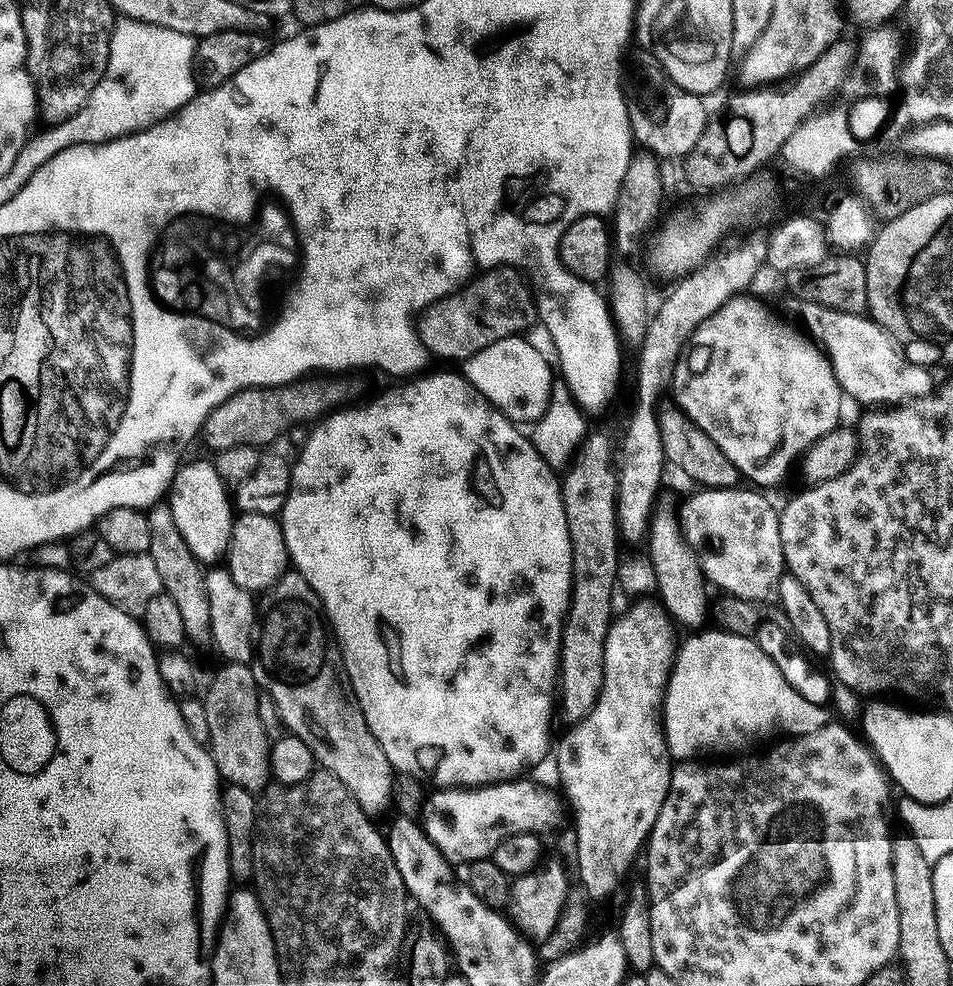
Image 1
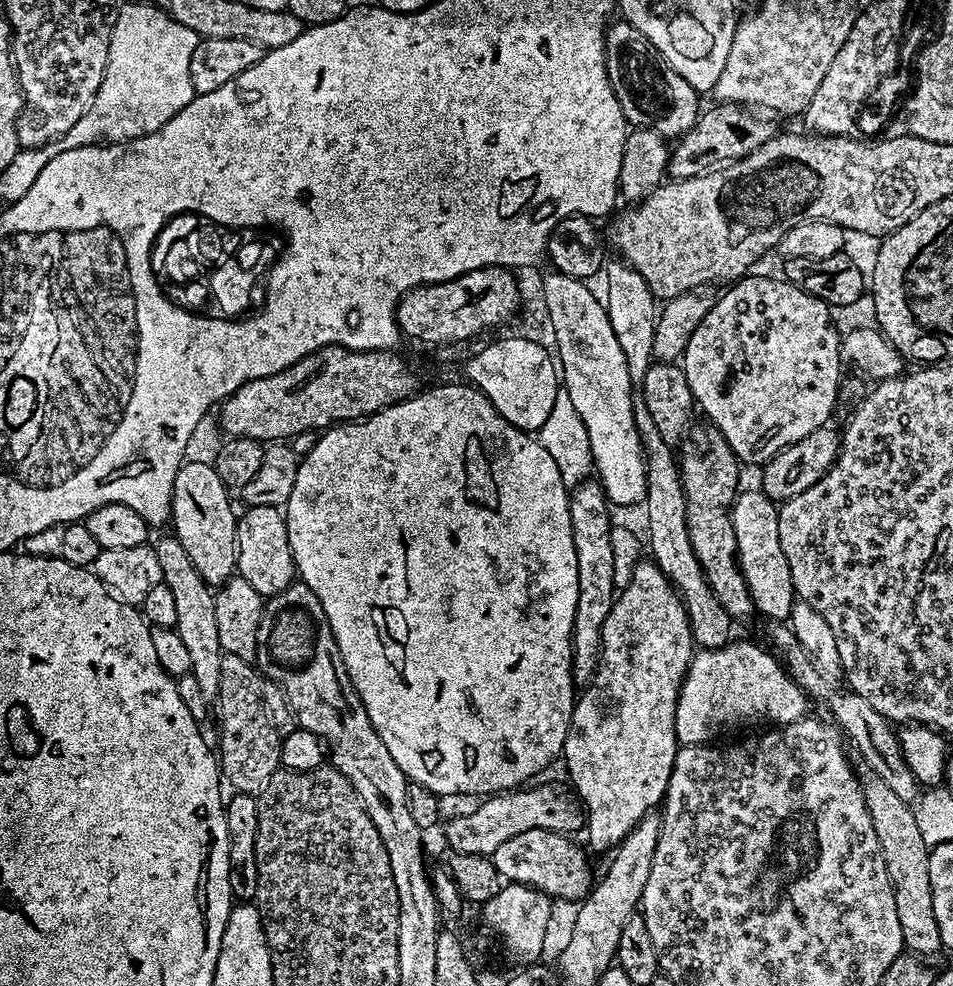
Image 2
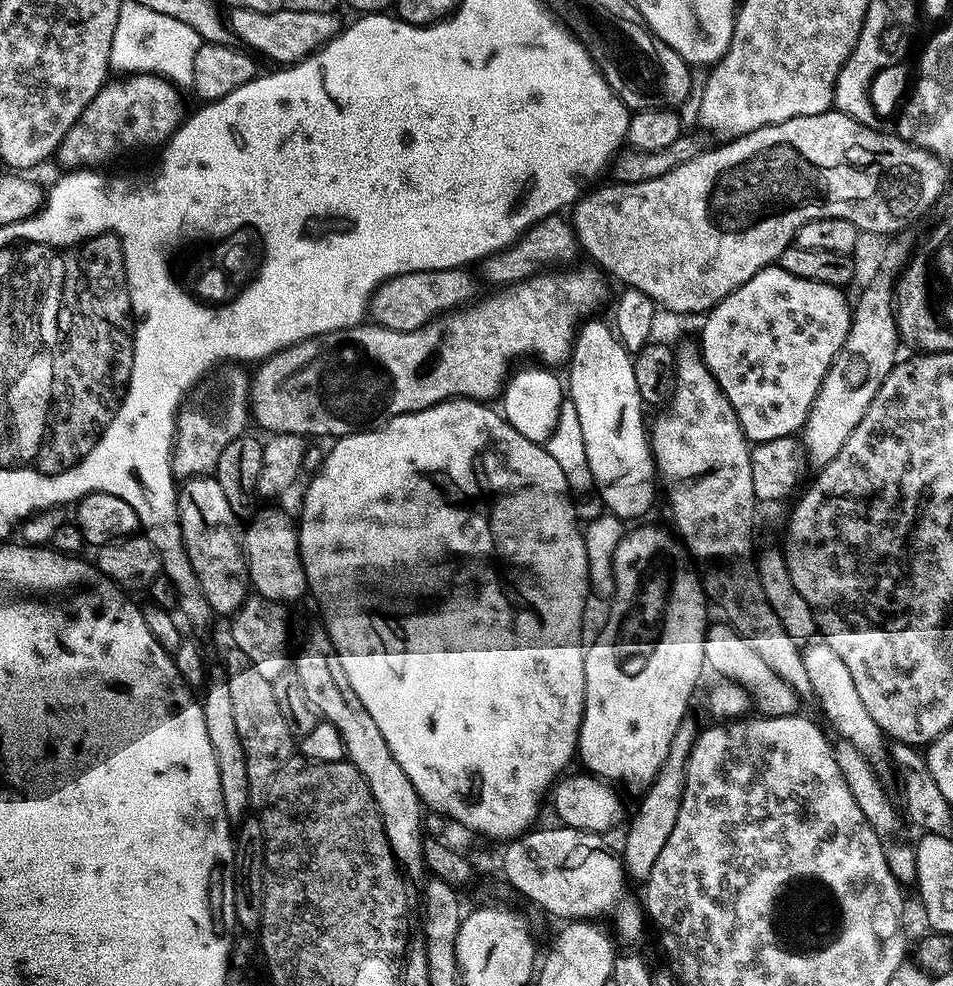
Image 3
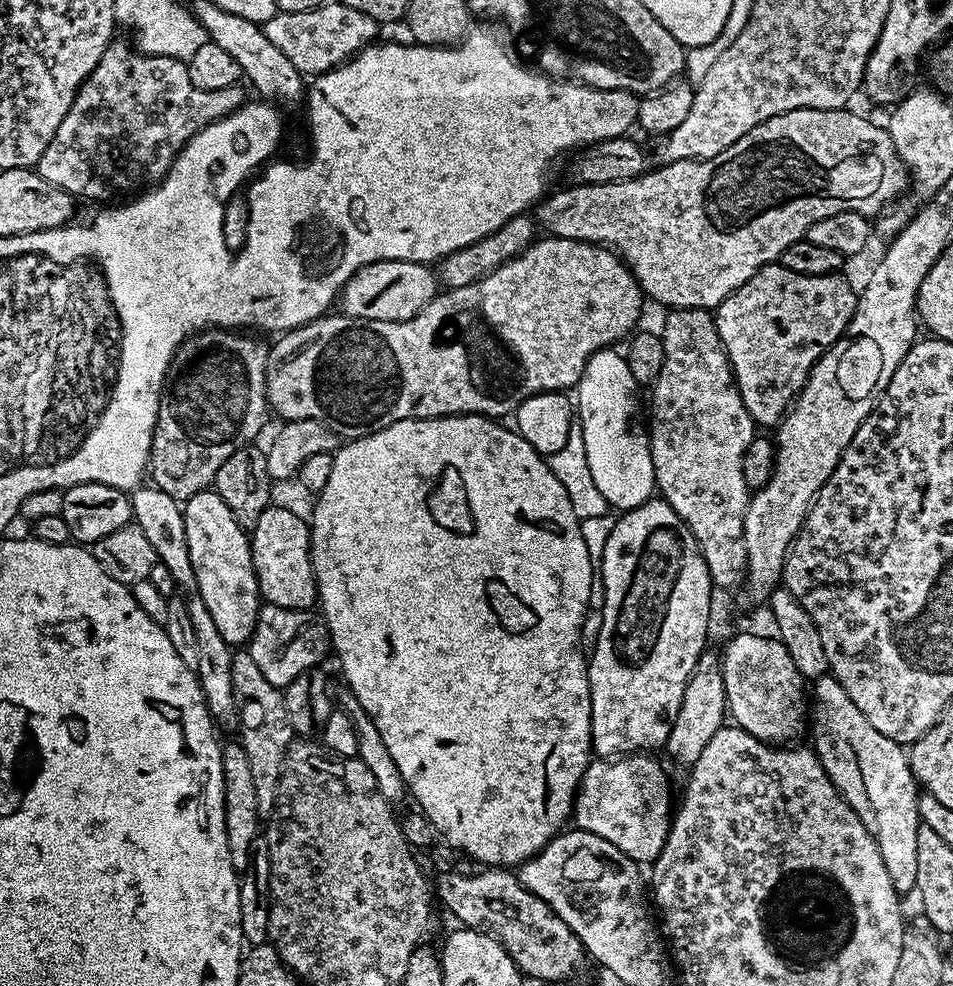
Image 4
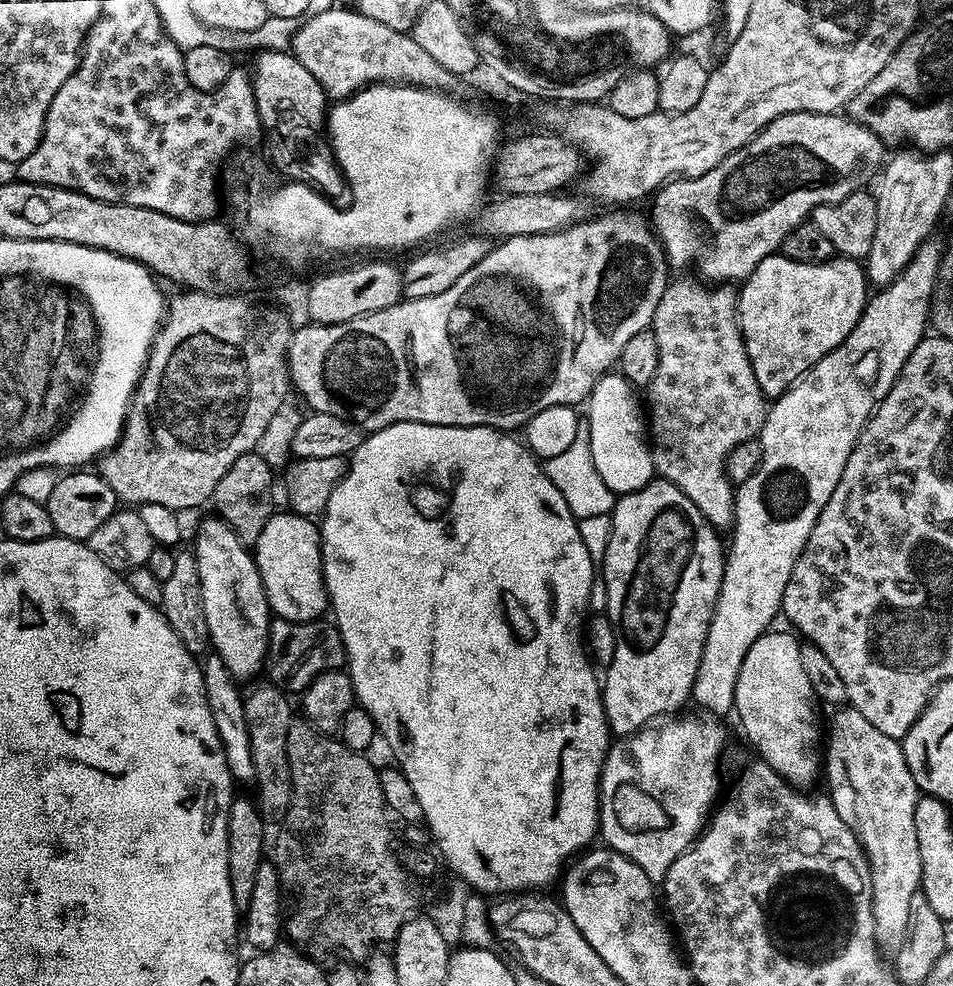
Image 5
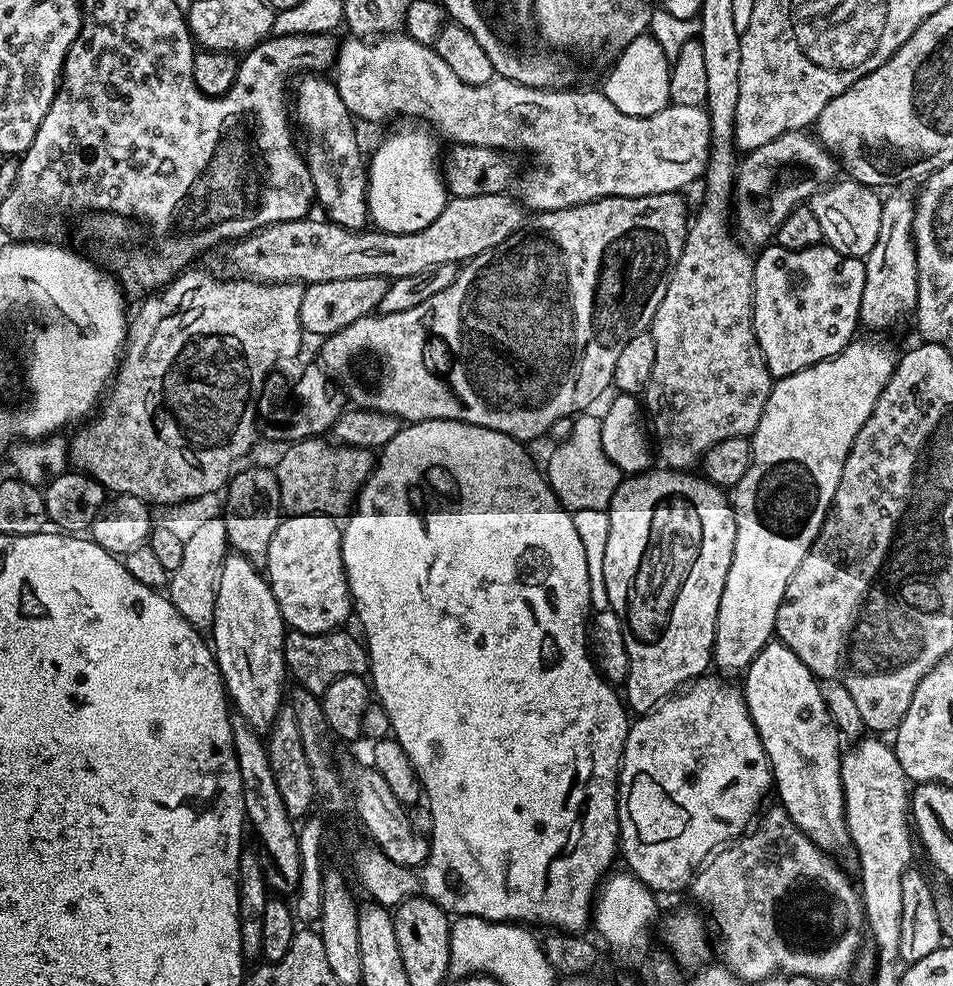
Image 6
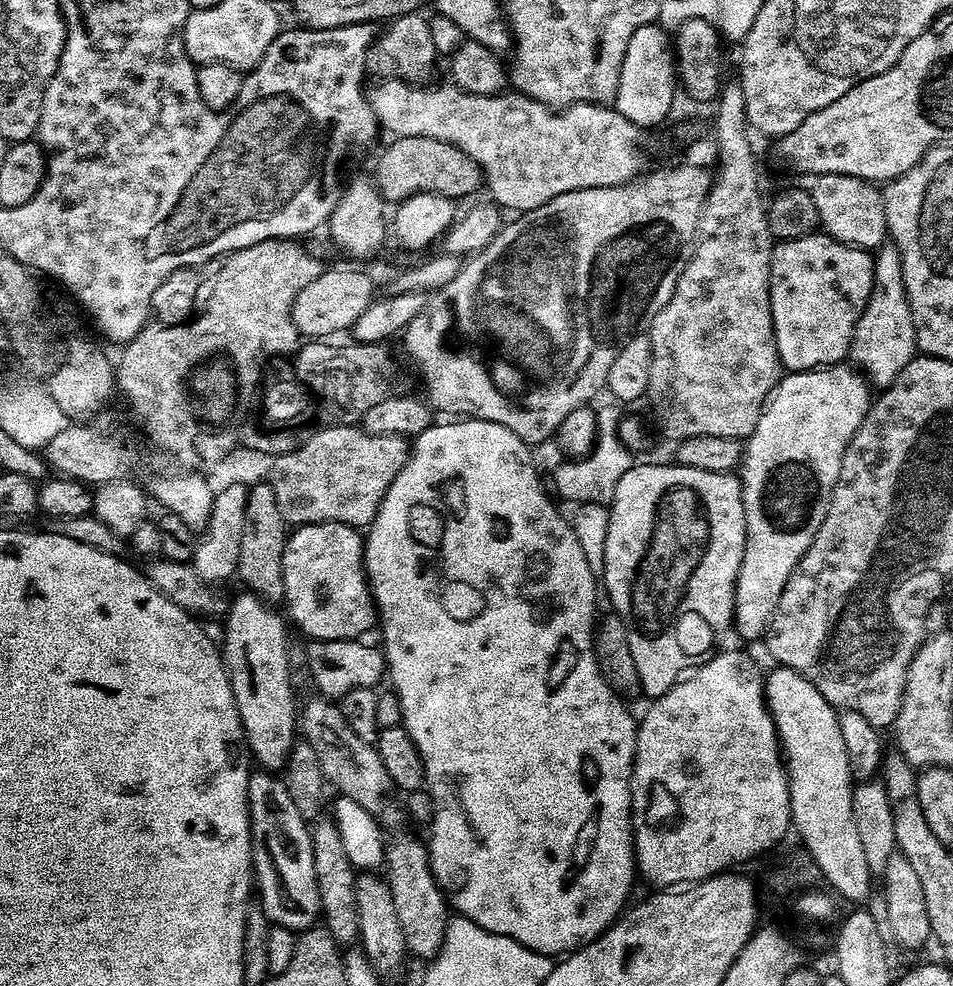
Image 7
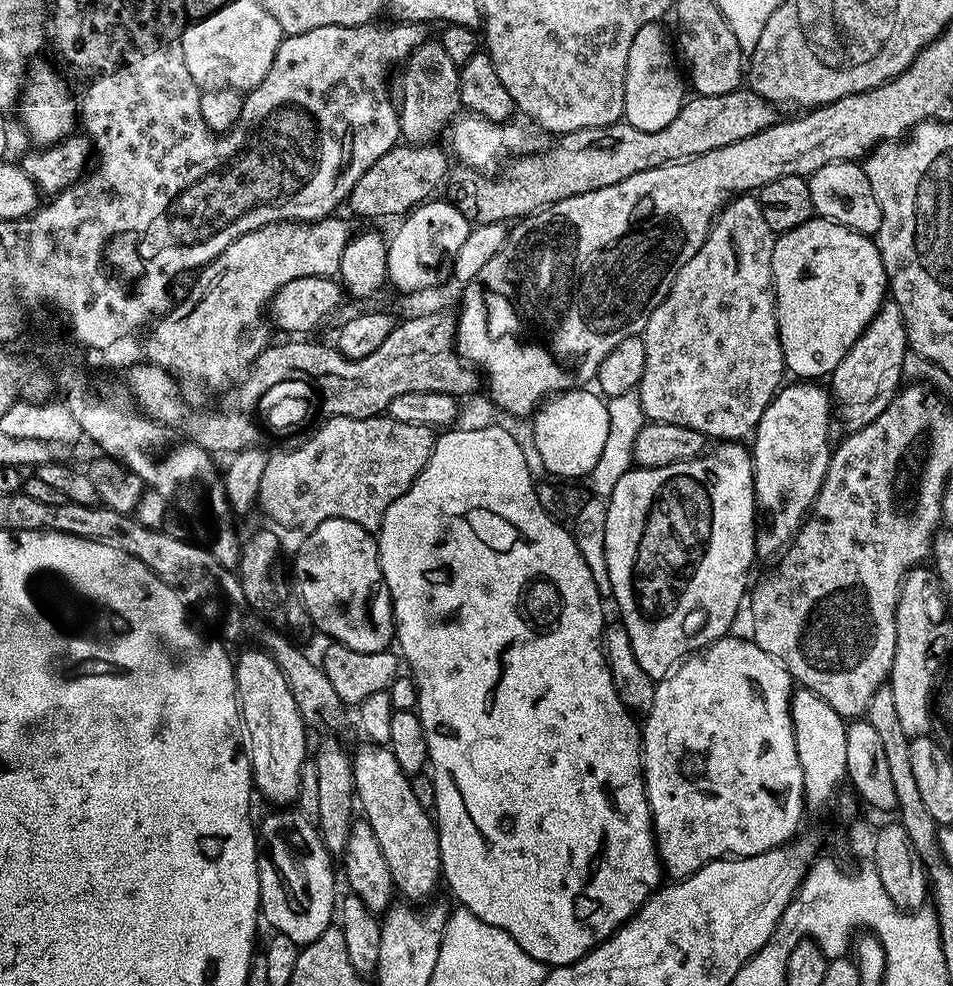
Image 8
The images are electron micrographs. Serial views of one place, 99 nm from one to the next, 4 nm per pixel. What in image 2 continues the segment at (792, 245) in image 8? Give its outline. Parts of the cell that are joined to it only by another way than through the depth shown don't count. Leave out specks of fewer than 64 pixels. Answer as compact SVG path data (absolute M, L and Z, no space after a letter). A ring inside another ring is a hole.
M749 274L733 283L732 288L721 300L717 299L713 303L712 309L698 322L698 330L690 334L690 342L686 346L682 357L682 367L686 374L686 382L690 382L692 398L697 409L700 408L708 415L708 420L716 424L719 439L730 446L730 450L736 455L736 459L741 465L757 464L763 466L768 461L774 459L781 450L814 434L814 430L825 427L832 416L832 411L836 408L836 395L840 392L840 360L842 361L842 336L836 333L836 328L832 325L833 309L822 302L814 294L806 294L806 290L798 290L788 280L777 278L771 280L768 276L756 276Z

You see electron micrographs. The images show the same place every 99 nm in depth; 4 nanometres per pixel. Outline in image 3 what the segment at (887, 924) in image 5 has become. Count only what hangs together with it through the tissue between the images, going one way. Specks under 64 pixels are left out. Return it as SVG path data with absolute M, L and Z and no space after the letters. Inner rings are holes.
M822 638L809 639L803 645L802 651L806 675L810 678L812 696L820 703L820 708L828 719L827 727L829 729L832 727L839 739L851 742L868 761L878 761L883 752L885 755L883 742L885 743L886 737L874 722L874 718L866 714L866 706L862 706L862 698L858 698L858 690L854 690L854 680L850 678L850 670L846 670L838 654L834 654L834 650L830 650L830 646Z

